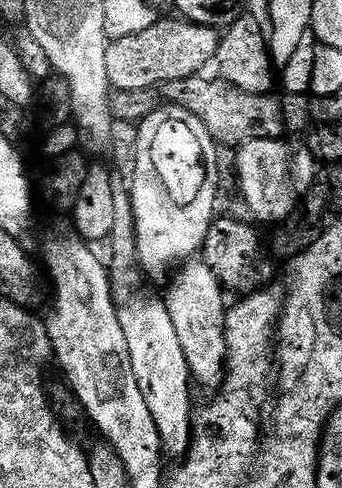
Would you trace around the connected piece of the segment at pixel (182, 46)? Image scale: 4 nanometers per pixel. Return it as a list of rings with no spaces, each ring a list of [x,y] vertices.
[[[181,17],[173,18],[159,18],[143,32],[116,40],[107,46],[104,65],[108,69],[108,81],[114,91],[160,88],[168,81],[180,81],[184,77],[205,72],[205,67],[215,62],[219,32]]]

